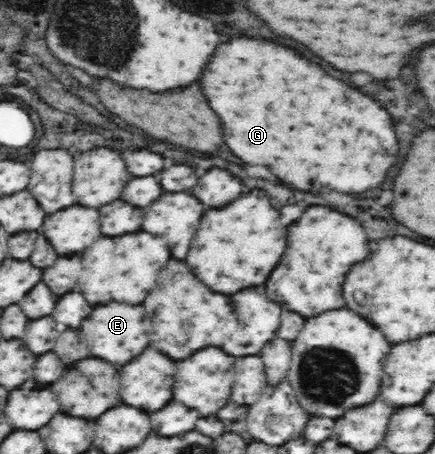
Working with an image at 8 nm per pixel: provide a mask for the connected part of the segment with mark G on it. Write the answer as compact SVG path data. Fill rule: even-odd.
M235 38L217 46L209 70L201 74L201 88L209 106L223 122L225 144L247 164L267 166L277 178L299 190L363 192L379 186L385 174L397 166L397 140L387 110L369 96L357 92L341 80L331 78L319 64L295 54L291 48L269 40Z

